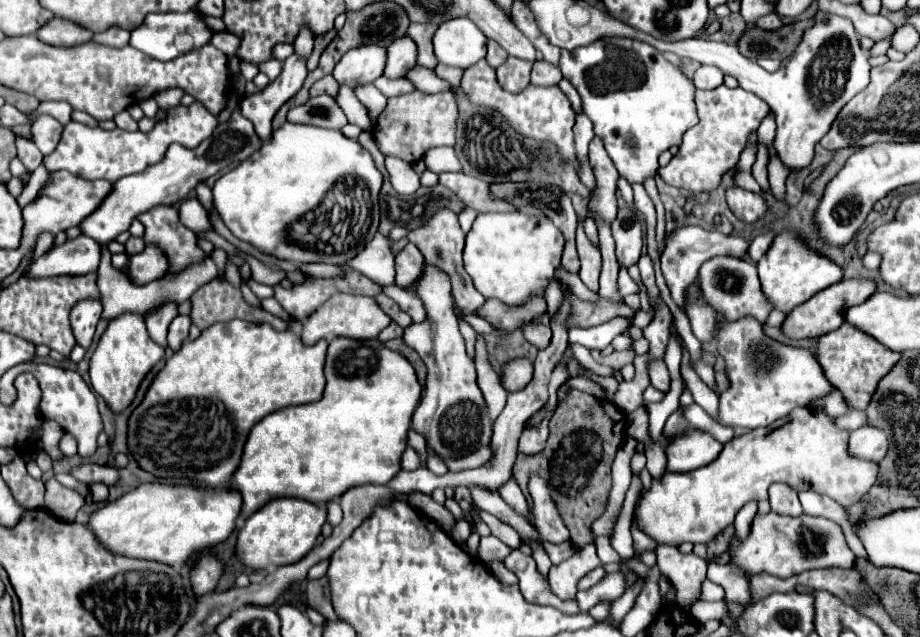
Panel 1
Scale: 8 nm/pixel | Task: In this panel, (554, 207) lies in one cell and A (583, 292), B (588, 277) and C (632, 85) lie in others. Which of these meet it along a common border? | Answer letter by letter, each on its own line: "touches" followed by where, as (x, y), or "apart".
A: touches (569, 271)
B: touches (576, 247)
C: apart

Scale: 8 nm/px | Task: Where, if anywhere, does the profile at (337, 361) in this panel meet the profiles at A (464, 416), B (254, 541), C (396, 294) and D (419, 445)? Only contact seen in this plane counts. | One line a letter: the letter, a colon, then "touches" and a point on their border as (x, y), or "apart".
A: touches (416, 407)
B: touches (285, 496)
C: apart
D: touches (408, 436)

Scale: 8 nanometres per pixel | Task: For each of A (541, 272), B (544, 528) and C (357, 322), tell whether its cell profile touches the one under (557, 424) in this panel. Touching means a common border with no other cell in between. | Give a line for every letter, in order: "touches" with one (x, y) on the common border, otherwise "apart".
A: apart
B: touches (553, 499)
C: apart

